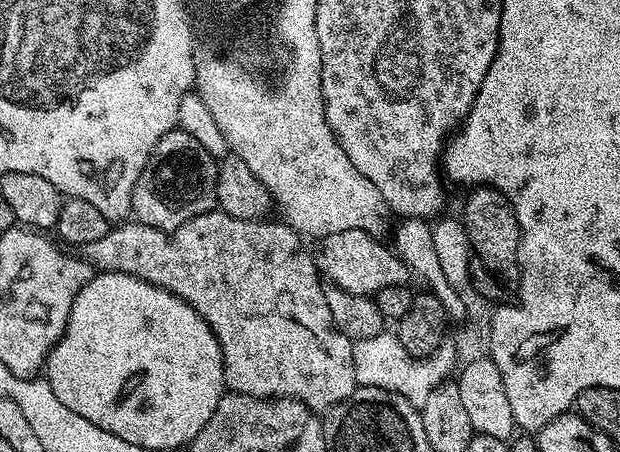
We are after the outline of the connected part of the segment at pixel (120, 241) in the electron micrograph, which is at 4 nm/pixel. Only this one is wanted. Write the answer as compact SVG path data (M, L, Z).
M215 209L192 217L192 221L184 221L184 225L180 225L171 234L169 231L161 231L137 221L126 221L121 225L111 226L110 231L104 233L104 237L100 237L100 241L92 241L81 247L80 251L86 262L99 272L115 271L116 273L128 273L132 277L140 277L160 289L171 291L176 297L180 297L188 305L192 305L192 309L196 309L196 313L200 313L200 317L204 317L204 321L208 321L216 341L220 345L222 364L224 365L224 381L226 387L233 394L251 395L257 399L269 400L275 397L298 399L305 407L310 408L311 412L325 413L340 401L347 399L354 392L354 388L358 386L356 365L354 364L354 343L347 335L336 329L336 325L332 321L332 313L328 313L328 301L324 301L324 279L319 272L315 256L311 252L310 255L306 252L305 245L307 246L307 244L304 242L303 236L299 235L297 231L293 231L291 227L287 227L285 222L270 222L269 218L241 219L224 210Z

